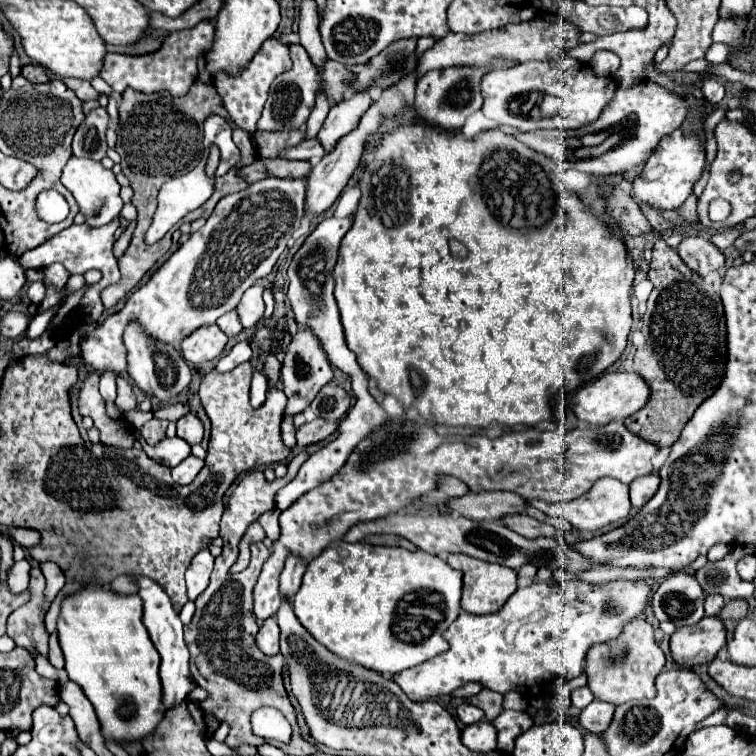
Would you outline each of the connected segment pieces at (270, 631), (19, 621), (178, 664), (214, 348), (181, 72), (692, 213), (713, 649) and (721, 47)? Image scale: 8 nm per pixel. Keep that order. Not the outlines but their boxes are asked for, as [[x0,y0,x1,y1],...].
[[256,617,280,655],[8,565,48,655],[136,575,196,711],[182,325,228,363],[100,23,214,95],[676,193,698,223],[672,617,726,667],[705,44,729,65]]

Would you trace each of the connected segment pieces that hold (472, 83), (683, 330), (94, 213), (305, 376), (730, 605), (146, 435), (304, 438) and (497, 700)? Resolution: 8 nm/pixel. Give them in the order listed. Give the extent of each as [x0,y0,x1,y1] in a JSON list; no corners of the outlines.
[[414,59,516,131],[624,239,728,449],[62,157,122,227],[282,331,332,415],[718,599,748,621],[140,419,168,445],[296,419,338,447],[466,691,504,721]]

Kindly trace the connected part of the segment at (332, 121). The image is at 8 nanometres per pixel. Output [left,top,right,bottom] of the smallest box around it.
[316,93,370,153]

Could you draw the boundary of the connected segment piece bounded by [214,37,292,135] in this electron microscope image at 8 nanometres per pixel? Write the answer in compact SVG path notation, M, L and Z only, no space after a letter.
M268 39L262 49L256 53L256 57L252 59L252 63L238 75L238 77L230 77L226 73L220 73L214 81L214 87L218 91L218 95L224 99L224 107L228 109L232 121L244 129L246 133L254 133L256 131L256 123L260 119L260 113L262 113L262 107L266 103L266 97L268 97L268 89L270 89L270 83L276 75L288 71L288 67L292 67L292 61L290 61L290 55L288 55L288 45L282 45L278 43L278 39Z

